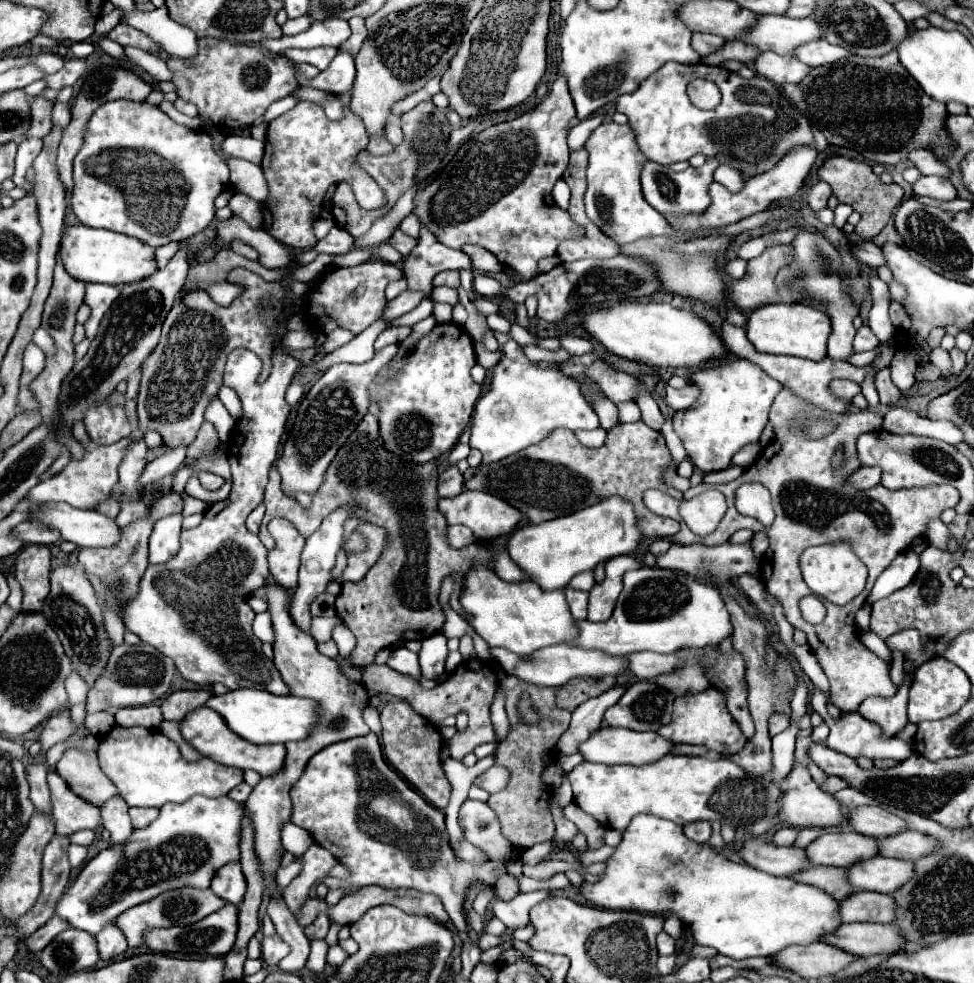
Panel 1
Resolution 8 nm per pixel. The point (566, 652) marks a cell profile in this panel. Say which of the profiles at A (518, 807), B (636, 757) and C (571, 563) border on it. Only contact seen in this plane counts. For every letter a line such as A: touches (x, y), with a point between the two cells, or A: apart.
A: touches (517, 677)
B: apart
C: apart

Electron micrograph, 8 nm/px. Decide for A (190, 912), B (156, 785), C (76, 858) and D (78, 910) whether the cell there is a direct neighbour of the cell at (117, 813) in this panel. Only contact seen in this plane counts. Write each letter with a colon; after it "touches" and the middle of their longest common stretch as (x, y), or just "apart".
A: apart
B: touches (124, 800)
C: apart
D: touches (121, 844)

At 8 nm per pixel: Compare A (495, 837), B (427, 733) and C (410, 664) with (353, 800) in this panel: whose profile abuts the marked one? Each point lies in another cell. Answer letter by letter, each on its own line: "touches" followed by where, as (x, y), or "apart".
A: touches (497, 860)
B: touches (405, 778)
C: apart

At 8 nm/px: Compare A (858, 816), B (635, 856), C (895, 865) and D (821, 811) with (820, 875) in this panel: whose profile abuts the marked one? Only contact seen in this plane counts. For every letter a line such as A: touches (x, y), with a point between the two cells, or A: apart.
A: apart
B: touches (815, 887)
C: touches (846, 880)
D: apart

